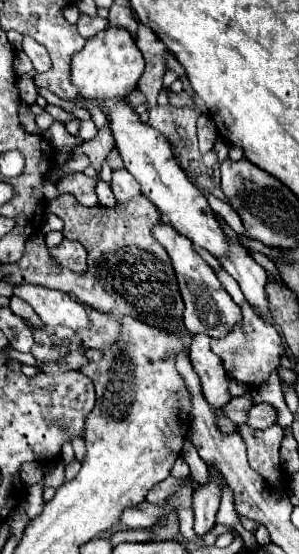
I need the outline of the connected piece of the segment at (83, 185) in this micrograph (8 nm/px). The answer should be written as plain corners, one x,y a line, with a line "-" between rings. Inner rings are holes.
73,173
73,175
67,175
57,181
59,193
73,193
77,197
77,201
85,207
99,205
95,185
97,185
97,179
87,177
85,173

